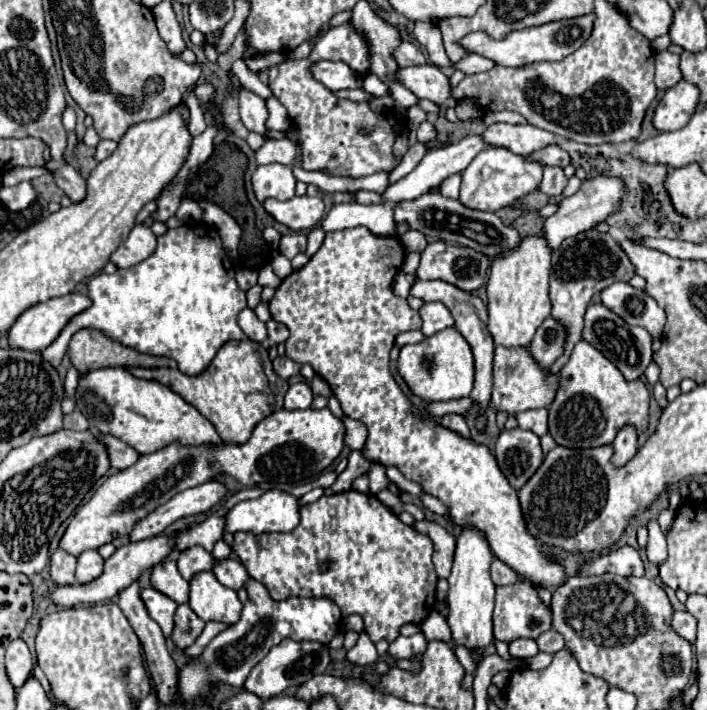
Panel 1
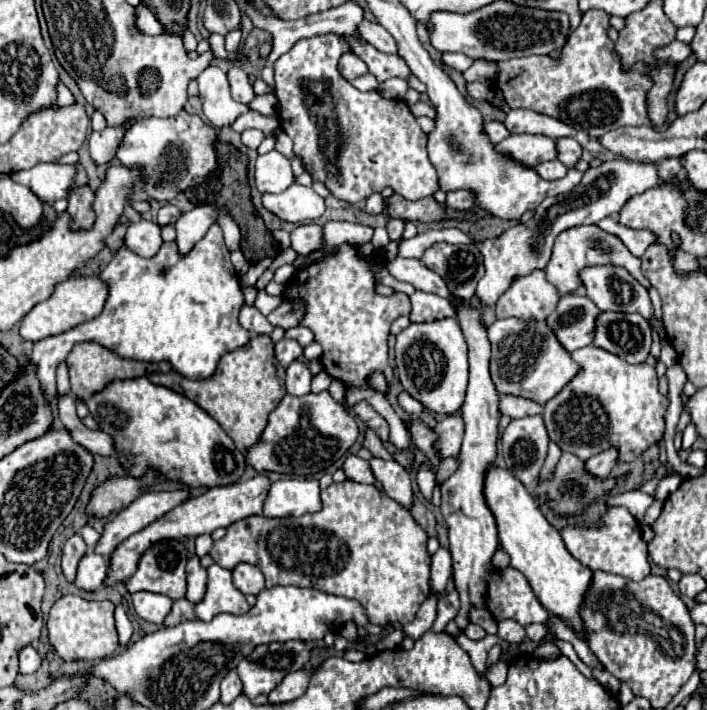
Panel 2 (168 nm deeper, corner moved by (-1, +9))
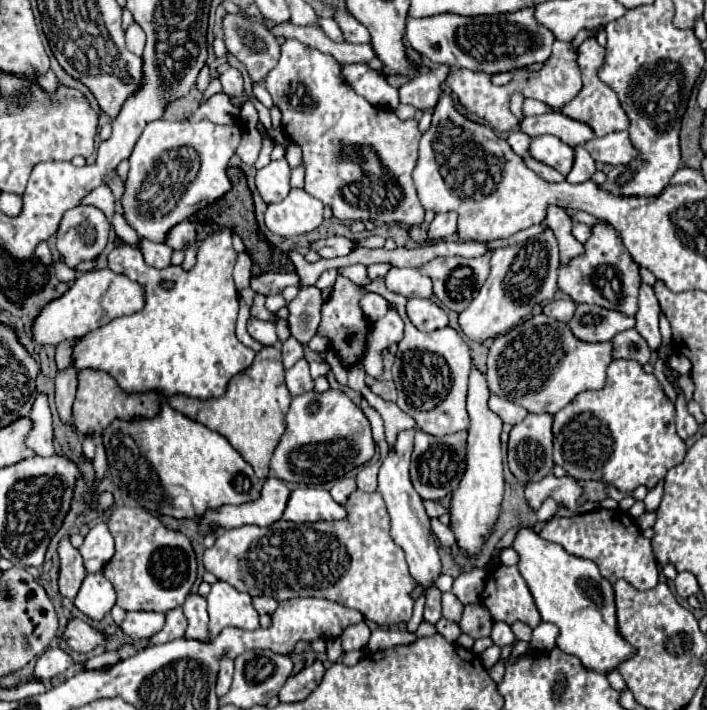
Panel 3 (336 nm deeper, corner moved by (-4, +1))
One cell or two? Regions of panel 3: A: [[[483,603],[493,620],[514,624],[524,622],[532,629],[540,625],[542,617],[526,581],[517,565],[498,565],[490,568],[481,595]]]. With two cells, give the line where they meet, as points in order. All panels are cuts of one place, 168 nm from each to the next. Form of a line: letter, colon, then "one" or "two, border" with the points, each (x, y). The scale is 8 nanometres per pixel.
A: one

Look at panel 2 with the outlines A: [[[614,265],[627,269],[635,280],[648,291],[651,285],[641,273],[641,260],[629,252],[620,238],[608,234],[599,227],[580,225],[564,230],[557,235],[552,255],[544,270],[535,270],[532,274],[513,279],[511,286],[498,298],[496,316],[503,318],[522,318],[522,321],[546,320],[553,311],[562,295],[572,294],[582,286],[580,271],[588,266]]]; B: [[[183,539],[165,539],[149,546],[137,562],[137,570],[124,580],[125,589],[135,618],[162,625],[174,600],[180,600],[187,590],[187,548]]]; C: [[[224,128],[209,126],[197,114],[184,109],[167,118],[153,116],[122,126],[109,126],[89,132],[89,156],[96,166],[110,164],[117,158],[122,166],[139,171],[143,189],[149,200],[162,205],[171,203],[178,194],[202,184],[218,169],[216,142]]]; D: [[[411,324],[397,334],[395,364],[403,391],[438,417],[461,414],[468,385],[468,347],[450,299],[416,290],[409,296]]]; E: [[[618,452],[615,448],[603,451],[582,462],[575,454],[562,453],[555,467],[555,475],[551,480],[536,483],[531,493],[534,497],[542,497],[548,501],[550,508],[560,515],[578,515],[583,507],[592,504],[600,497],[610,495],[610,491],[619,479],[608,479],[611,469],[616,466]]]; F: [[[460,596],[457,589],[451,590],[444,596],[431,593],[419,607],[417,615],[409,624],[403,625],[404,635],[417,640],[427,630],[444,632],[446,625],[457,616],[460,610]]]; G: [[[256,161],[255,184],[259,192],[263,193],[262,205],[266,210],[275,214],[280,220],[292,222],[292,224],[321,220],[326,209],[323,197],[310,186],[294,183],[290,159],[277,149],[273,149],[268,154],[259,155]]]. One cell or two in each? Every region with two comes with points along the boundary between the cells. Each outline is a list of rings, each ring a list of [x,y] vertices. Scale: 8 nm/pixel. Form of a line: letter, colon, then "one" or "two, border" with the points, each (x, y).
A: two, border (544, 270), (546, 279), (561, 295)
B: two, border (128, 596), (135, 591), (151, 591), (162, 593), (173, 600)
C: two, border (132, 123), (121, 138), (116, 149), (116, 157)
D: two, border (455, 317), (443, 317), (426, 322), (411, 322)
E: two, border (584, 463), (583, 466), (592, 475), (597, 478), (607, 479)
F: two, border (439, 596), (437, 598), (436, 616), (432, 623), (432, 628)
G: two, border (293, 183), (280, 192), (263, 193)

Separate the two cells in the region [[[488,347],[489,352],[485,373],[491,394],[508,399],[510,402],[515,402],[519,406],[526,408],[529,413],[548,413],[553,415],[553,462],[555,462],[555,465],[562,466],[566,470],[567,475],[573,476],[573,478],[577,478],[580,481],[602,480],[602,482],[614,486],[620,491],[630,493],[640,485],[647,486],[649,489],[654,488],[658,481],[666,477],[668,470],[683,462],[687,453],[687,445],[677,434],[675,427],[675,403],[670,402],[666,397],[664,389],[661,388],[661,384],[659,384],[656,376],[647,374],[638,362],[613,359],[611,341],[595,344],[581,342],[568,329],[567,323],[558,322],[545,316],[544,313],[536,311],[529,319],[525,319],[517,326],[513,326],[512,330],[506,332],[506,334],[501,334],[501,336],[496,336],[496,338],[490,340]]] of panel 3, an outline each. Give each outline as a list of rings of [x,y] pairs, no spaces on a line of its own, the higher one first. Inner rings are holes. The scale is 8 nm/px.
[[[534,312],[529,319],[521,321],[512,330],[490,340],[487,355],[486,378],[491,394],[508,399],[526,408],[529,413],[556,414],[571,400],[585,391],[598,391],[606,383],[606,370],[612,362],[612,343],[598,342],[590,344],[581,342],[568,329],[567,323],[553,320],[544,313]]]
[[[612,359],[606,374],[602,389],[580,392],[553,415],[553,462],[580,481],[602,480],[625,493],[640,485],[652,489],[668,470],[683,462],[687,453],[687,445],[675,427],[675,403],[666,397],[656,376],[647,374],[636,361]]]

